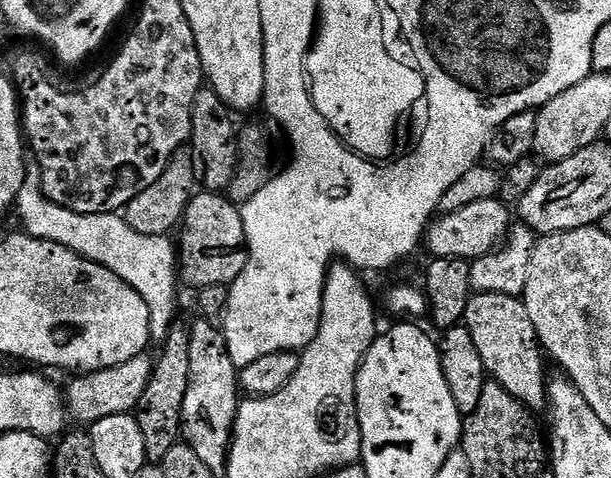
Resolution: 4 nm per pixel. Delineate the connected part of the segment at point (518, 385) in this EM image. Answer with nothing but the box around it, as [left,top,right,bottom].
[463,293,547,411]

